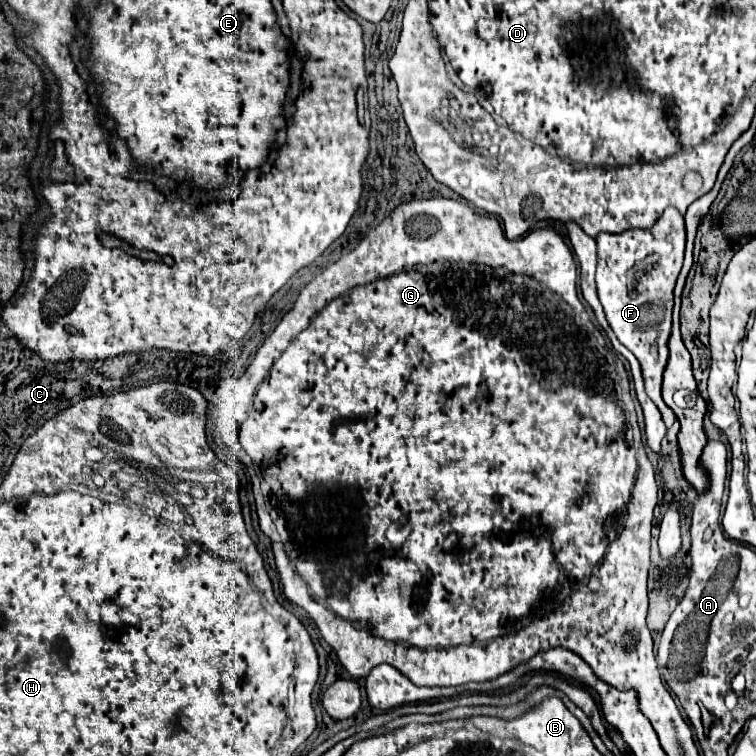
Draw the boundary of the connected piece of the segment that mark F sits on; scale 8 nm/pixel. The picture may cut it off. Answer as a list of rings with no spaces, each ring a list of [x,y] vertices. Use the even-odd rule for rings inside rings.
[[[667,207],[651,229],[627,229],[623,233],[597,235],[597,291],[607,321],[617,339],[639,359],[645,391],[659,407],[663,423],[673,425],[675,413],[661,397],[661,375],[667,363],[667,339],[671,333],[673,287],[683,263],[685,223],[675,207]],[[655,255],[655,259],[649,259]],[[635,277],[635,293],[629,293],[629,281]]]

